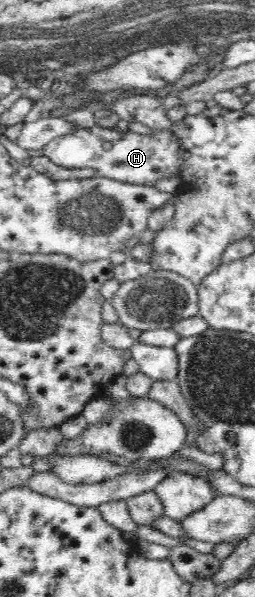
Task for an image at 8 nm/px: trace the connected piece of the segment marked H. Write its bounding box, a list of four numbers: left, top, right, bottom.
[43,124,184,186]

